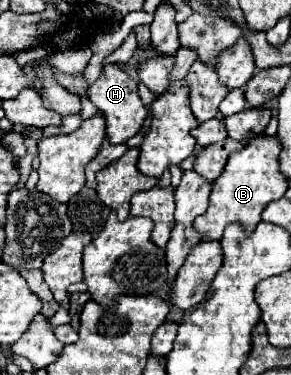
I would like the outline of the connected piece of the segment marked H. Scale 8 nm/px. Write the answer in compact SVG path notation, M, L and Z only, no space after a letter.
M104 65L100 77L86 91L88 99L96 105L96 109L106 119L106 139L112 145L126 143L130 137L134 137L144 127L148 109L142 105L136 91L138 91L138 85L130 79L130 75L120 65Z

